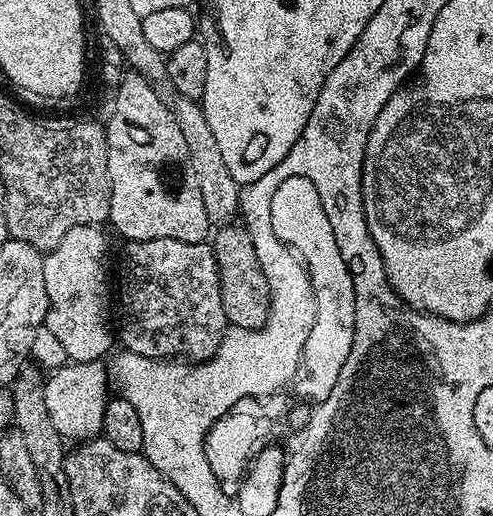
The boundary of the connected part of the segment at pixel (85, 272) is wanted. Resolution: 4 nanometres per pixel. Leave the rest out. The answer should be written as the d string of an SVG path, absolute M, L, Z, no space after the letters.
M91 224L75 226L63 234L59 246L44 253L43 275L49 299L44 325L60 341L68 359L78 364L108 357L109 347L115 344L114 329L109 329L111 284L105 281L105 236L101 231Z

